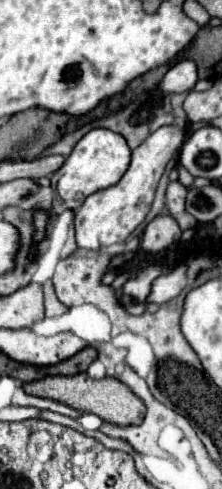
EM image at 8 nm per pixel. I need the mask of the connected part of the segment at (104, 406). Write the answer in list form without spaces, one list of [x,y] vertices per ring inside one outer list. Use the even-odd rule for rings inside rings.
[[[78,373],[72,377],[44,377],[32,383],[24,385],[24,391],[36,397],[48,397],[60,403],[66,403],[74,409],[82,409],[88,413],[94,413],[98,417],[102,417],[108,423],[116,423],[116,425],[140,425],[144,421],[146,415],[146,407],[144,401],[140,397],[136,397],[128,385],[124,385],[122,381],[114,379],[114,377],[102,377],[102,379],[90,379],[86,373]]]

